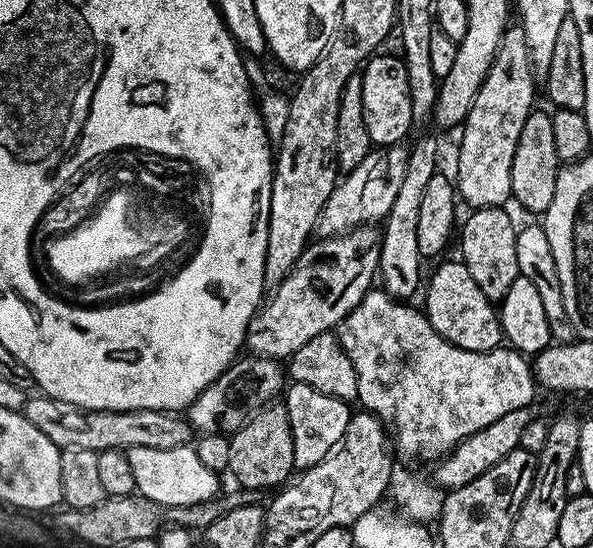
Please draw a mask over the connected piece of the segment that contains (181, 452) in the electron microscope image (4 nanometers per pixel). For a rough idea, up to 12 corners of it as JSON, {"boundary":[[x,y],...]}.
{"boundary":[[193,447],[127,453],[137,495],[166,508],[219,495]]}

